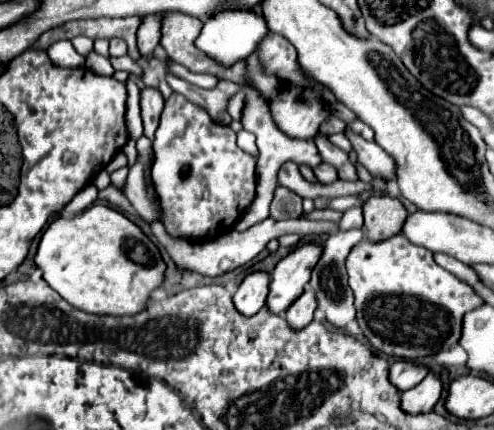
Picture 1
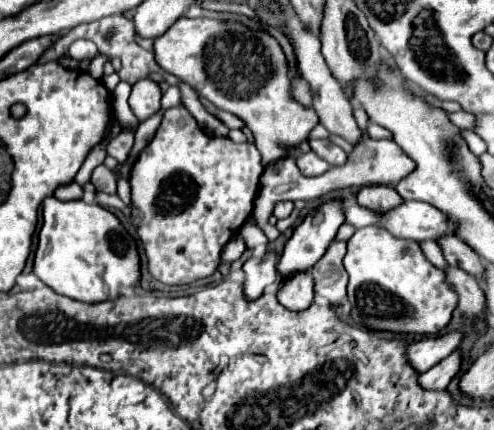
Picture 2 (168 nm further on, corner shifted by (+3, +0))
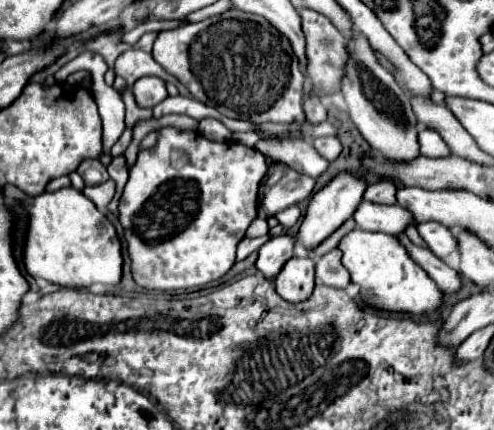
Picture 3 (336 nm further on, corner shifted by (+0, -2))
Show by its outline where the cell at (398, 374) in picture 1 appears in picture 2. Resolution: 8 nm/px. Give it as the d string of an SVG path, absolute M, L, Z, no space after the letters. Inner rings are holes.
M448 332L440 338L428 338L428 340L420 340L412 346L406 348L406 358L410 362L410 366L422 374L426 370L430 370L434 364L438 364L440 360L444 360L446 356L450 356L456 346L460 344L460 334L458 332Z

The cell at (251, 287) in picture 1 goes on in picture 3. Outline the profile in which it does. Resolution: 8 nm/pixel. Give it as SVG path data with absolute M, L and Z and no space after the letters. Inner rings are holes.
M279 234L269 238L269 242L265 242L259 248L259 258L257 258L257 270L263 272L269 280L273 280L279 270L283 268L283 264L293 258L293 246L295 246L295 238L289 234Z

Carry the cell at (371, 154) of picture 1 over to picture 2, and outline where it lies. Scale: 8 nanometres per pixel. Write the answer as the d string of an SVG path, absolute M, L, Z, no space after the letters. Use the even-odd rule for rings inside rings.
M288 24L286 34L288 34L290 42L294 44L294 52L296 52L296 56L298 56L300 74L310 82L310 88L312 88L312 94L314 94L312 106L314 106L314 110L318 112L320 122L326 126L326 130L328 130L330 134L342 136L342 138L348 140L352 146L360 144L362 138L364 138L364 134L362 134L362 130L358 128L358 124L356 124L356 120L354 120L354 116L352 116L352 104L350 104L350 100L346 98L346 94L344 94L340 82L332 76L332 72L328 70L328 66L326 66L326 62L324 62L324 58L322 58L322 54L320 54L320 38L314 36L314 34L310 34L310 32L306 32L306 30L302 28L302 24Z

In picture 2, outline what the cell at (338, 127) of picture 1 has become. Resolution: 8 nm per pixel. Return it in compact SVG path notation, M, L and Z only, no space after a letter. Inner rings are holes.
M182 16L166 34L154 40L154 54L166 72L190 84L216 108L236 114L246 122L262 156L262 166L286 158L290 150L308 140L312 128L320 122L314 108L304 108L290 98L286 56L268 32L254 34L240 24L218 24L206 18L190 20ZM238 86L256 86L256 90L248 92L248 96L238 96Z

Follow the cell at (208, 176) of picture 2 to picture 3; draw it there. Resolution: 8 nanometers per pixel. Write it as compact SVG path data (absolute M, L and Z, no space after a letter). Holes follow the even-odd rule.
M161 130L153 148L139 152L119 200L133 280L147 290L179 290L219 280L235 264L235 248L257 216L257 190L267 172L265 156L237 142L209 142L197 132Z

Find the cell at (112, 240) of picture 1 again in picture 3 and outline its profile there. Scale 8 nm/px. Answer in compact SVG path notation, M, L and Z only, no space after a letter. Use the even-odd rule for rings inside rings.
M5 186L5 198L17 200L27 208L27 236L23 246L23 262L33 278L45 278L49 282L69 286L105 284L115 286L121 280L121 242L113 224L95 208L95 204L73 186L65 186L57 192L43 192L35 198L25 196L15 186Z

